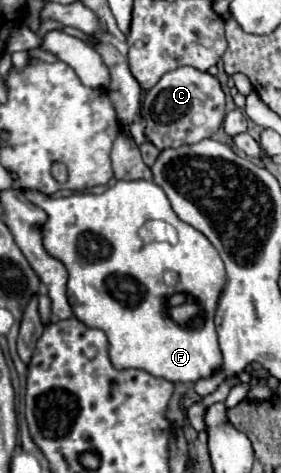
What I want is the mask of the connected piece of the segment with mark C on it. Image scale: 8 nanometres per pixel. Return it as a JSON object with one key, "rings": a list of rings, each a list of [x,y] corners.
{"rings":[[[180,66],[164,74],[144,96],[142,116],[146,120],[146,138],[160,150],[212,138],[222,126],[224,108],[226,98],[216,76],[192,66]]]}

